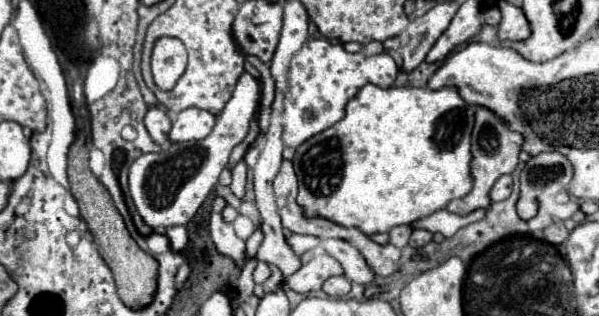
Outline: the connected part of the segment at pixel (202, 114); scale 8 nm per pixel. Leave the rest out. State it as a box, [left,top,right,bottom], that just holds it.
[169,108,215,142]

